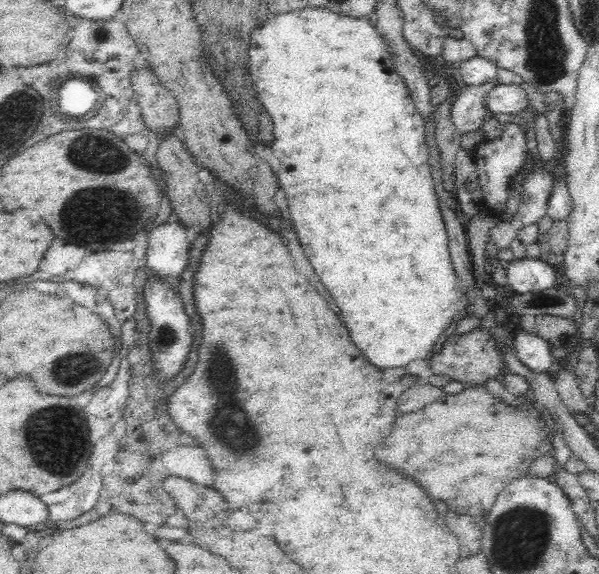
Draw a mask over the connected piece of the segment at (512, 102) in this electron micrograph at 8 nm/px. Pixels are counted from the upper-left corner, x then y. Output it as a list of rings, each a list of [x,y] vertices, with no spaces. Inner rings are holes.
[[[497,84],[486,99],[486,108],[490,115],[517,113],[527,107],[527,94],[519,85]]]

